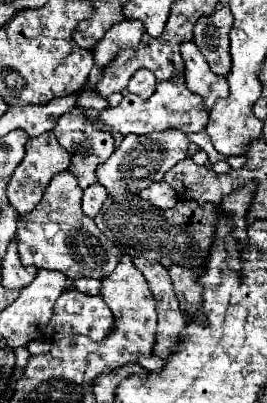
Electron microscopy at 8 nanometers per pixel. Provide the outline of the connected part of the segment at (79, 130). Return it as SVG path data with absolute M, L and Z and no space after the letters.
M74 108L72 112L66 112L58 124L54 126L54 136L58 138L58 142L62 144L62 148L66 148L72 156L72 162L70 162L70 172L78 178L78 184L82 190L86 190L90 184L96 184L98 182L98 176L96 176L96 168L98 164L106 162L112 152L114 152L114 140L112 140L112 134L108 134L108 138L104 136L104 130L98 130L98 124L90 124L90 120L86 120L84 112L80 108Z

